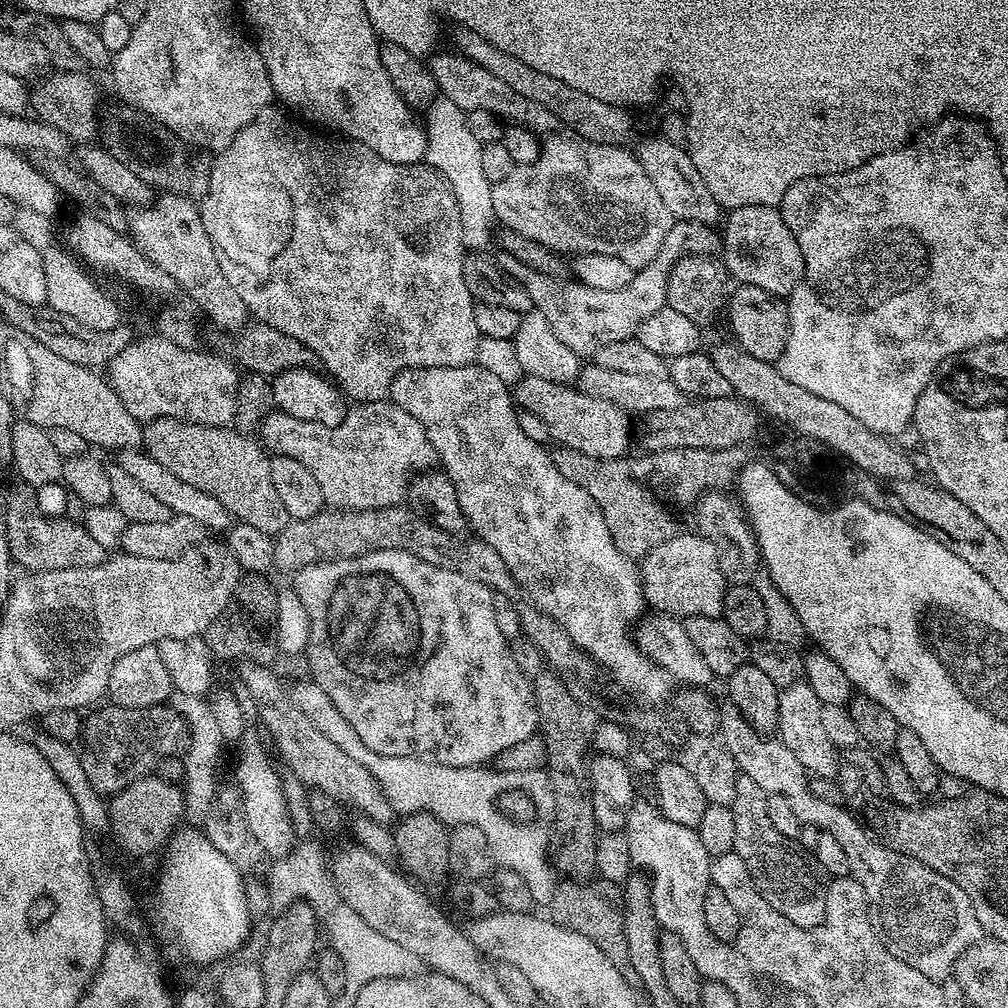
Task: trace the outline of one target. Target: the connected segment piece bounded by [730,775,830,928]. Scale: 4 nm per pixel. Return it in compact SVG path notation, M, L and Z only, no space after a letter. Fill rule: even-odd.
M741 775L736 782L736 793L731 802L731 809L734 816L734 850L746 862L746 870L752 879L752 885L762 894L762 898L770 906L774 906L774 910L778 910L778 914L782 914L794 926L799 928L818 928L825 923L826 913L830 908L830 896L820 885L822 873L815 863L810 862L806 857L805 849L801 848L799 843L793 842L789 837L778 834L778 830L774 830L774 822L770 822L770 814L768 813L769 793L762 790L762 786L758 786L758 782L754 782L751 778Z

